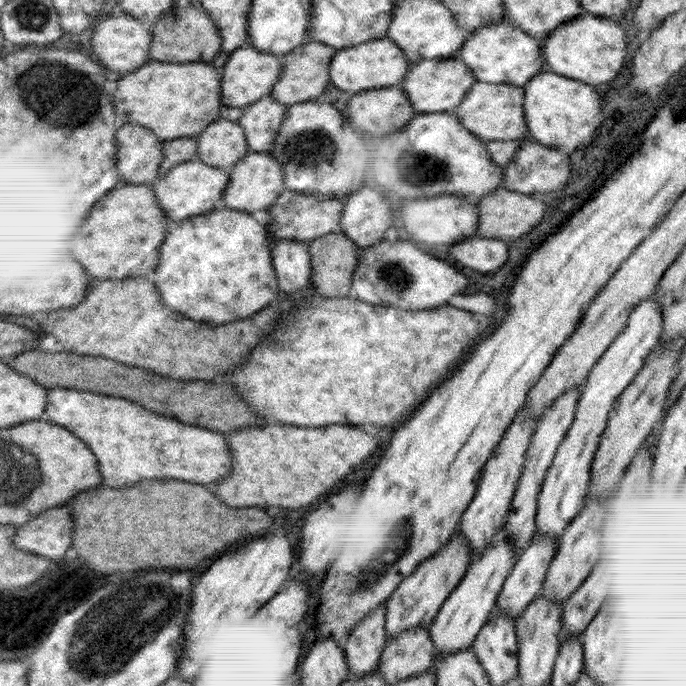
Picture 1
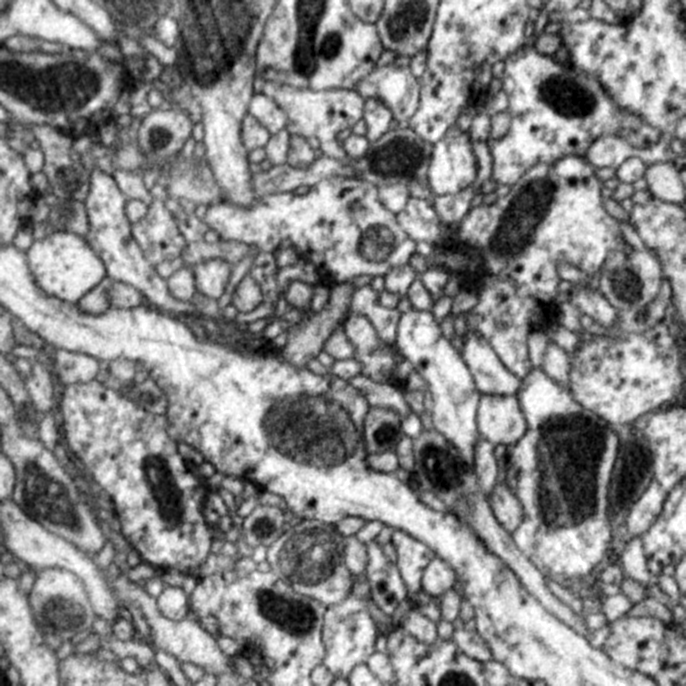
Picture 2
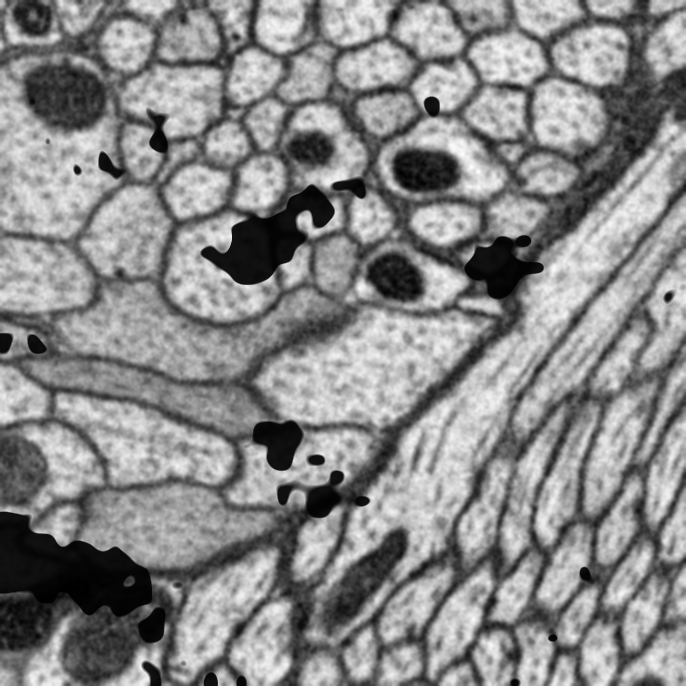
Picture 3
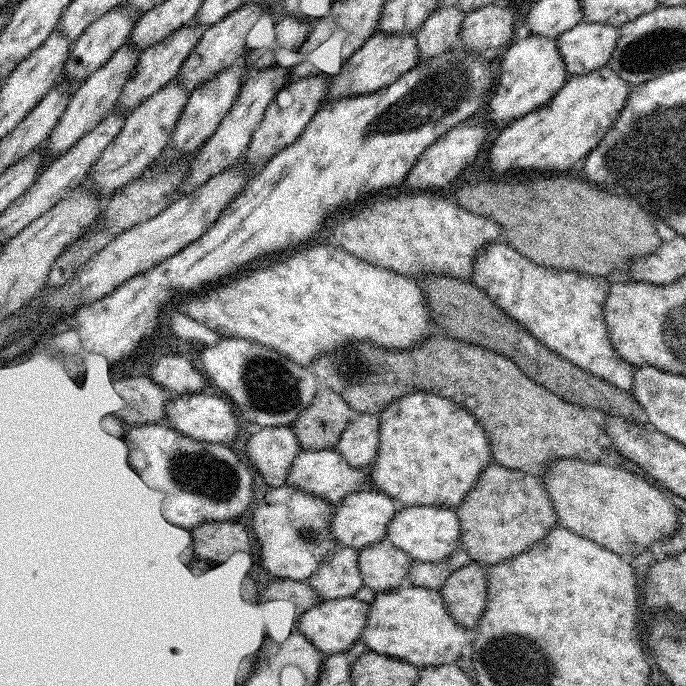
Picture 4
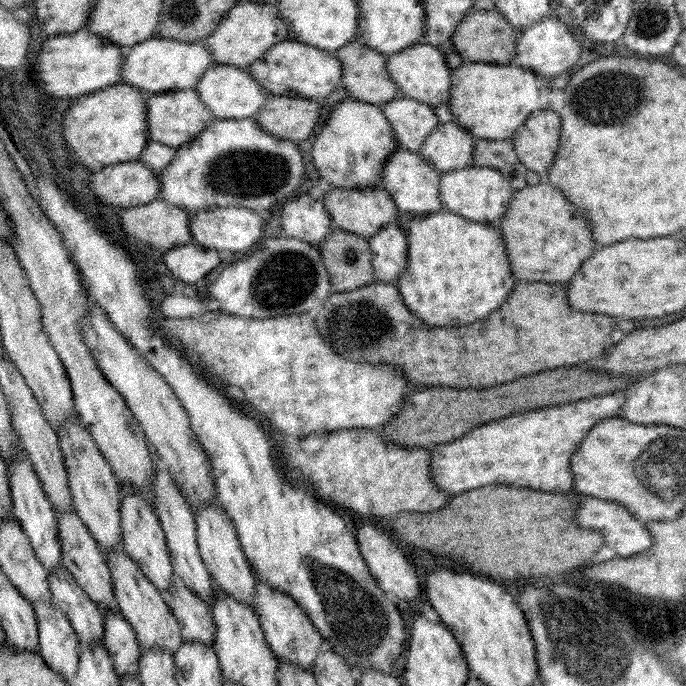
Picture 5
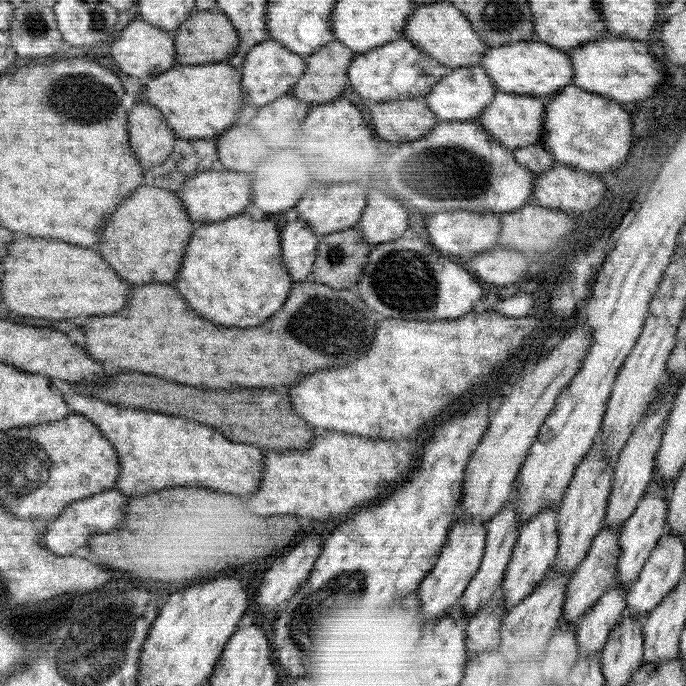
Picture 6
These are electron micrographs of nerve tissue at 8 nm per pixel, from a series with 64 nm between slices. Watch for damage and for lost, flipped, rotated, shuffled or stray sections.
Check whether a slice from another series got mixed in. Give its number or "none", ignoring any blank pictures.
2

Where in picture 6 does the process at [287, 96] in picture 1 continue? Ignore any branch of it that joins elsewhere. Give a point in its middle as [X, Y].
[326, 76]

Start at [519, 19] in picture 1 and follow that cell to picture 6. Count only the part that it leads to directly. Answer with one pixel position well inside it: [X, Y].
[566, 15]

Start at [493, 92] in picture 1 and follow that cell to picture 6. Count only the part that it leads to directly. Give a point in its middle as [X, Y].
[515, 121]

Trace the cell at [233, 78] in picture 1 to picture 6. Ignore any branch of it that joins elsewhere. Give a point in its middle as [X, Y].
[270, 71]

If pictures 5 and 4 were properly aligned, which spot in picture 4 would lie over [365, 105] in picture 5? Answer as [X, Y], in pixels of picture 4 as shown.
[286, 575]

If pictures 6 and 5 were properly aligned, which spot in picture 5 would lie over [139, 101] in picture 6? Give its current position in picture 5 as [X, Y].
[546, 101]

